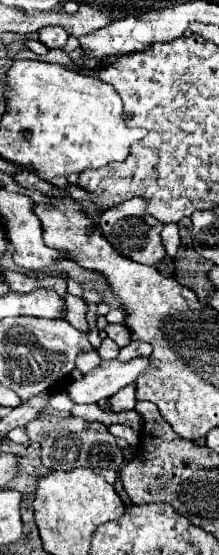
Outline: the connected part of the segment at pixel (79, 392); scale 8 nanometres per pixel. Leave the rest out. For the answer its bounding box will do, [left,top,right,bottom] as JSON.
[67,357,149,403]

